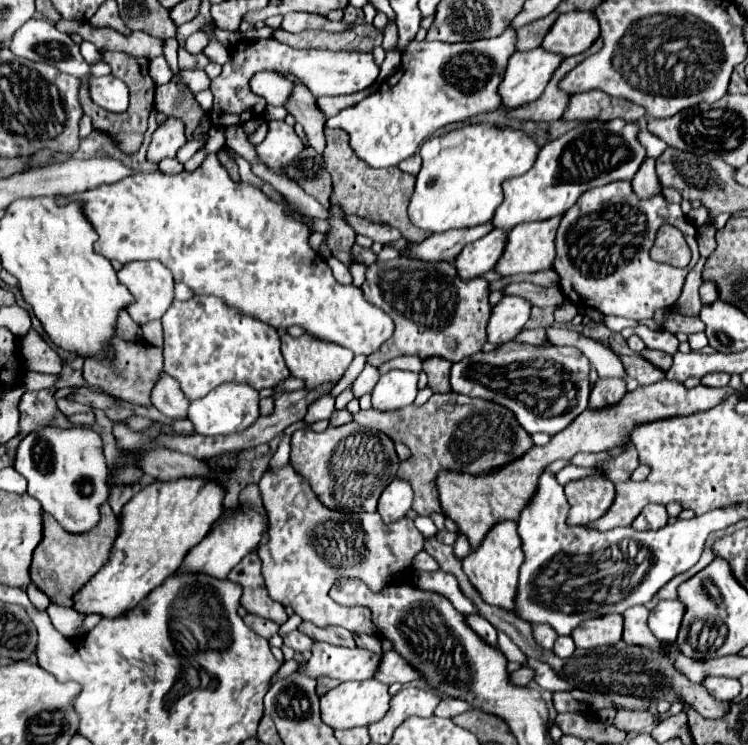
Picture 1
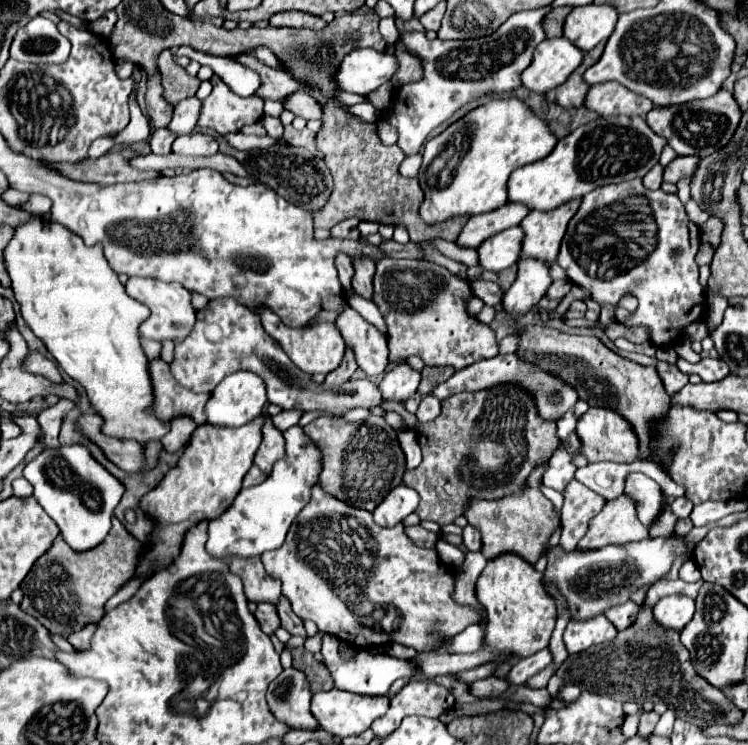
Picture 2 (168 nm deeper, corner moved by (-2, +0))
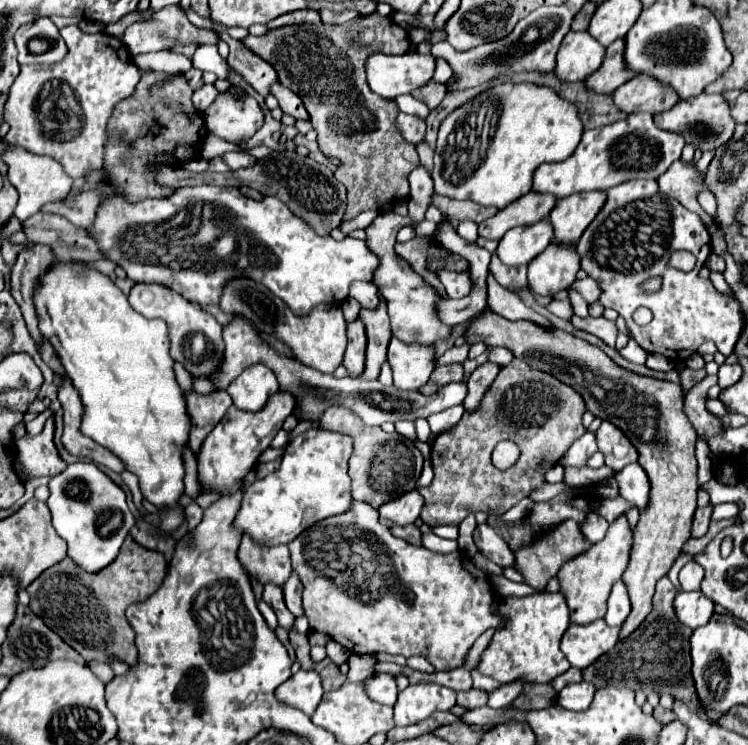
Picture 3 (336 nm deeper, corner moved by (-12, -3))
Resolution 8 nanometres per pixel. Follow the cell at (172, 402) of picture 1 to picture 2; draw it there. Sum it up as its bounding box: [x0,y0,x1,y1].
[162,417,196,453]

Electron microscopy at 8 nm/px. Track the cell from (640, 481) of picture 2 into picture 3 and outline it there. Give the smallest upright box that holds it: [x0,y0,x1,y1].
[616,464,650,510]

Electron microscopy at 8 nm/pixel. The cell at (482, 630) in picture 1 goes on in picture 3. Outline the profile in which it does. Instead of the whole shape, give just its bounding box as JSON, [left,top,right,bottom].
[364,674,398,706]

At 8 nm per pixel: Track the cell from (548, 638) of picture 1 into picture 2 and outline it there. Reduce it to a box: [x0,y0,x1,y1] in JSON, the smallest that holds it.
[416,553,556,677]

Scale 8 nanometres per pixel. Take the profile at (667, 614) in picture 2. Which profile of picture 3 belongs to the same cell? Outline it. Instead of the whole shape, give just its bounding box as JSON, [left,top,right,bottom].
[674,592,714,630]

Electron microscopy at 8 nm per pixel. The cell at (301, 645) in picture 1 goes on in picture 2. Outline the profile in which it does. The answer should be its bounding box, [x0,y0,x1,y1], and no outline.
[276,595,306,637]

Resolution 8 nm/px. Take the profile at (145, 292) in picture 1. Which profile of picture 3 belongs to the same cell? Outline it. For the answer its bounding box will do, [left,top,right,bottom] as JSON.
[128,284,224,378]

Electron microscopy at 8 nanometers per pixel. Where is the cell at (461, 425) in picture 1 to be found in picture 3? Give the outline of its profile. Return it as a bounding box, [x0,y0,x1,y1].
[418,358,586,526]

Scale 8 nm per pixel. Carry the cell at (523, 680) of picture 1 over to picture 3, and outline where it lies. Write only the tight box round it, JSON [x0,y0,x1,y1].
[458,690,488,708]

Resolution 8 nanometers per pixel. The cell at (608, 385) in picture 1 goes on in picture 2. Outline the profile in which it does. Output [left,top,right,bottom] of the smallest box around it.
[576,407,638,463]

